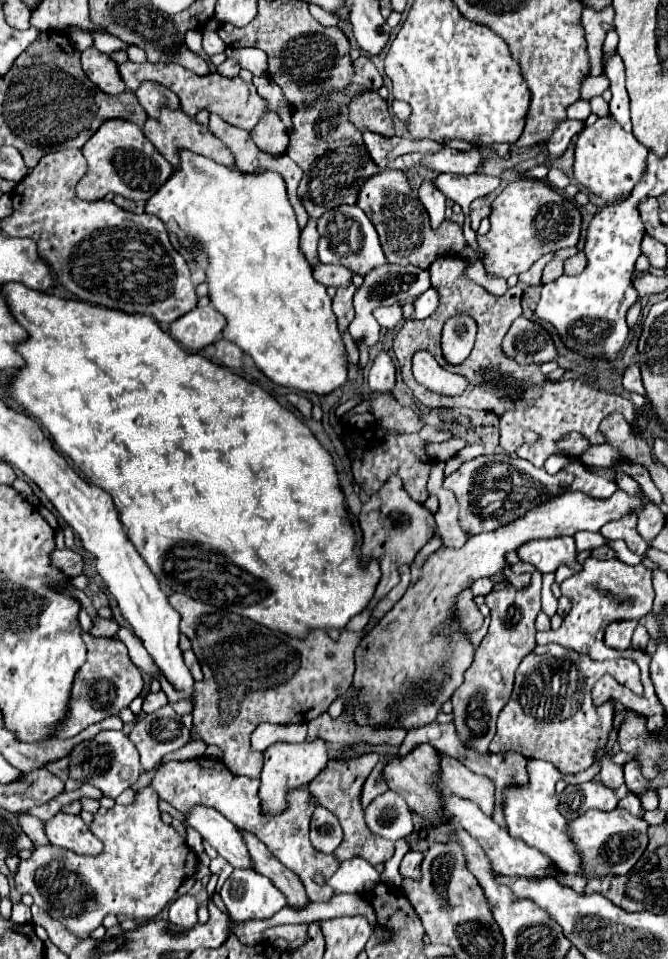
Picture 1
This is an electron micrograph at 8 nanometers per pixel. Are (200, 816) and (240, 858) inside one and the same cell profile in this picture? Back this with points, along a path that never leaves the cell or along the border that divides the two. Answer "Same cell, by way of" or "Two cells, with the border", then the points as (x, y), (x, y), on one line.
Same cell, by way of (231, 843)

